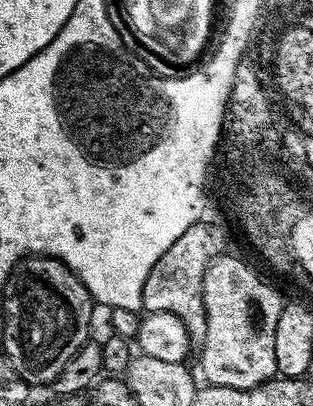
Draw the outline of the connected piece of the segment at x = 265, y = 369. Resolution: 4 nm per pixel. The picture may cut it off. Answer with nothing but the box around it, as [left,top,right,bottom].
[200,254,286,388]

